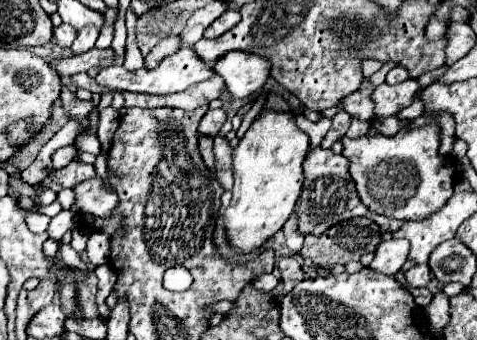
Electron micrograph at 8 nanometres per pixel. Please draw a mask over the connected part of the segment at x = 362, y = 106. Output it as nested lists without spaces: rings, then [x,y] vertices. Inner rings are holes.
[[[365,77],[363,83],[361,83],[361,87],[343,99],[343,109],[345,109],[351,117],[355,117],[355,119],[359,119],[359,121],[373,123],[373,121],[375,121],[373,99],[371,99],[373,89],[375,89],[375,85],[371,83],[369,77]]]

